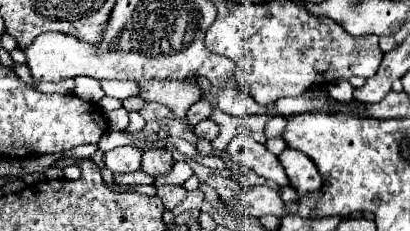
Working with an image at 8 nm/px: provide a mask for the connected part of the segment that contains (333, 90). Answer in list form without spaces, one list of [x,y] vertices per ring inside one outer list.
[[[334,81],[334,83],[330,83],[326,89],[328,89],[330,97],[336,99],[336,101],[340,101],[340,103],[352,101],[352,91],[354,91],[354,87],[352,87],[348,81]]]

